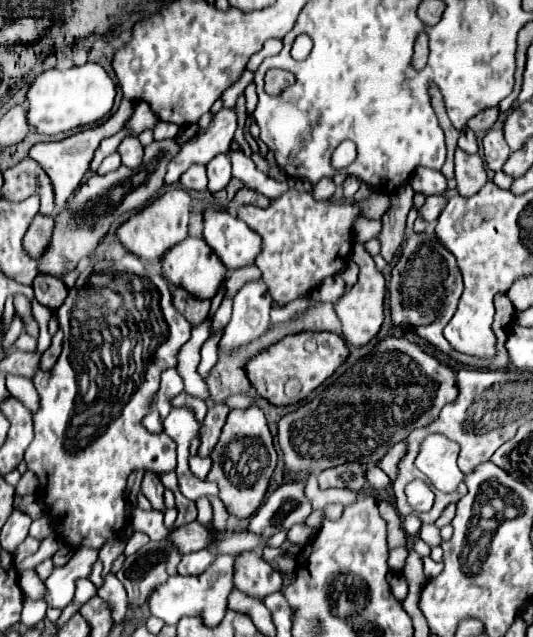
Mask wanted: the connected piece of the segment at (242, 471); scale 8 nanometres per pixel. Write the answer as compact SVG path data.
M258 406L230 410L226 426L222 428L220 440L214 446L210 458L214 466L206 480L216 480L220 488L220 500L224 502L228 514L234 514L236 518L250 518L260 508L268 490L270 476L276 468L276 450L264 412Z

